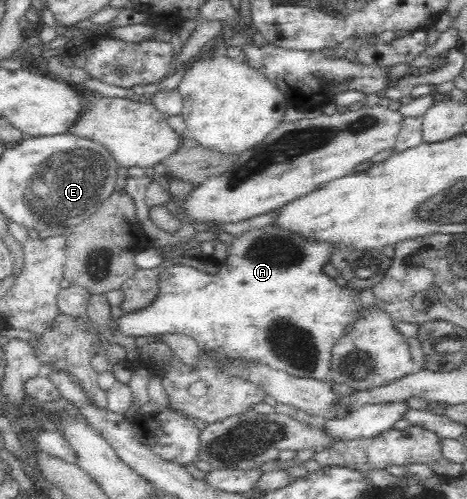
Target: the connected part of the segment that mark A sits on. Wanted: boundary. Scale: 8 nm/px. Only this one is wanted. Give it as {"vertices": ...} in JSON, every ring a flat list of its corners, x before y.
{"vertices":[[270,223,265,227,252,227,242,231,240,235,234,235,234,239,230,241,228,249,226,249,226,259,217,263,218,269,216,273,206,273,199,269,187,266,186,264,176,263,166,266,166,269,159,275,159,292,156,299,150,302,150,305,130,311,130,313,122,313,118,317,114,317,112,321,116,324,116,332,122,336,132,336,137,340,143,341,148,338,155,338,163,334,182,333,190,335,196,339,200,350,212,351,220,350,222,355,230,358,252,358,253,361,265,364,266,366,276,369,280,372,288,373,293,377,308,377,312,379,329,379,331,350,336,341,344,335,344,329,349,324,354,323,363,310,361,301,355,292,346,286,340,286,334,282,330,275,324,273,324,265,332,264,332,255,342,249,345,245,342,242,331,242,324,240,314,240,305,238,298,232,294,233,290,228,284,228,278,224]]}

